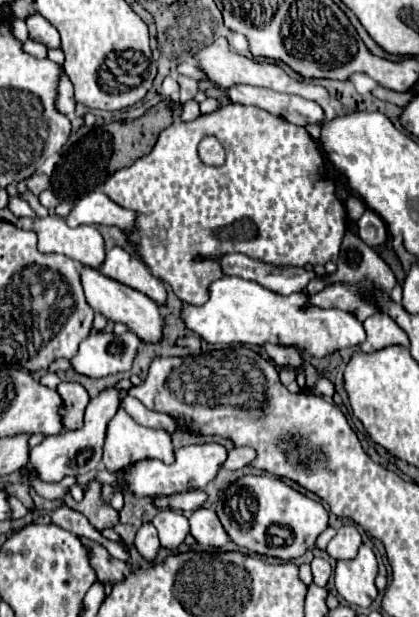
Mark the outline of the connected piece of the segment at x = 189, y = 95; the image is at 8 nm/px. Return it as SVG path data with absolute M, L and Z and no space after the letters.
M178 76L178 84L180 84L180 102L188 102L196 96L198 92L198 82L188 78L188 76Z

